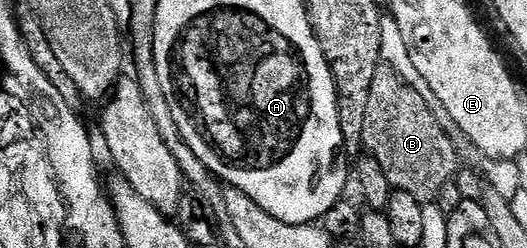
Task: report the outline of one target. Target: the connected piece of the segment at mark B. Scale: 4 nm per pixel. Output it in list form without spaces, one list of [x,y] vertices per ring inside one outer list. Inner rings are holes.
[[[379,65],[370,83],[370,102],[366,107],[362,140],[367,157],[378,160],[393,191],[432,204],[437,201],[440,189],[453,181],[458,163],[455,139],[445,132],[444,122],[436,119],[437,111],[432,111],[428,102],[429,99],[414,92],[414,88],[410,88],[406,80],[394,72],[394,68]]]

